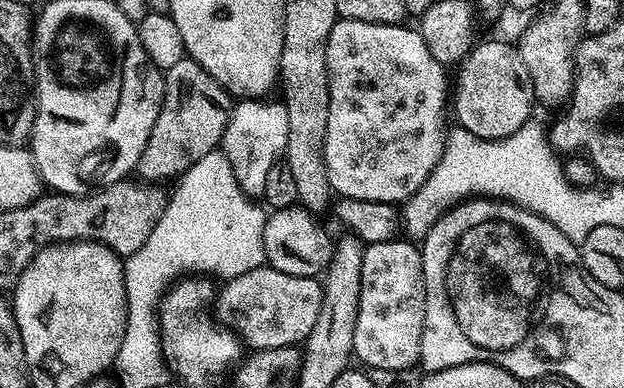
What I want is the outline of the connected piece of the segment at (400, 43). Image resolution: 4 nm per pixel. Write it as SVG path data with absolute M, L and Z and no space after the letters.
M339 18L328 36L328 52L326 53L326 67L328 68L328 132L324 136L324 160L330 181L331 191L335 195L356 200L376 200L401 204L406 202L420 188L440 160L446 143L447 127L442 127L442 113L448 110L448 86L446 90L447 67L441 66L428 52L428 44L424 44L417 29L406 27L406 24L392 22L365 22L364 20L348 20Z

